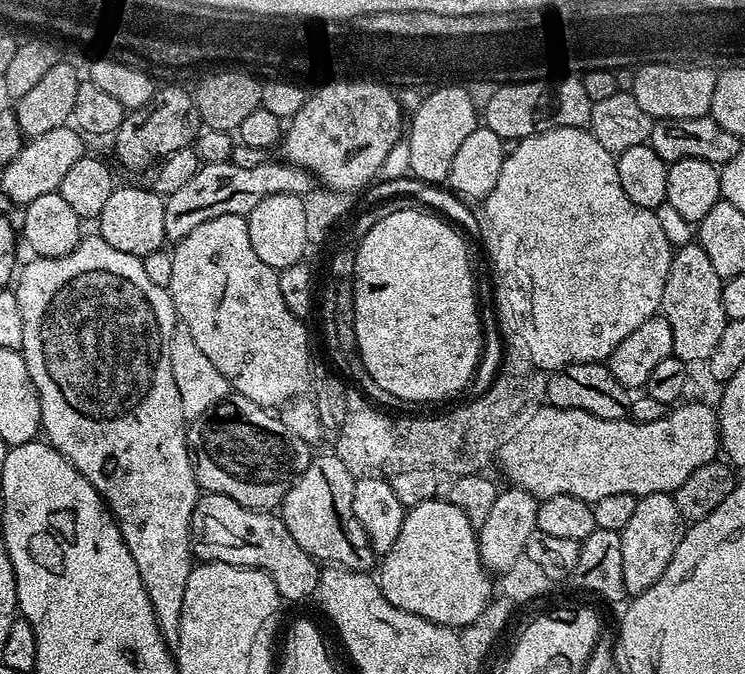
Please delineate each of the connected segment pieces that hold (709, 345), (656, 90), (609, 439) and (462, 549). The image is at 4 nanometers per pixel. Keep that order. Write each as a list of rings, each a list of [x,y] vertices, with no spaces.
[[[693,242],[673,251],[660,306],[666,322],[670,322],[670,334],[674,334],[672,355],[689,366],[695,365],[695,360],[706,362],[714,354],[722,330],[726,330],[729,318],[726,310],[722,310],[723,289],[724,281],[713,276],[710,258],[700,243]]]
[[[641,63],[635,69],[636,77],[632,80],[630,91],[632,97],[650,114],[653,121],[657,120],[681,120],[682,118],[698,118],[707,116],[712,110],[714,98],[714,82],[717,78],[715,71],[711,72],[708,66],[685,66],[683,63]]]
[[[683,404],[673,407],[658,422],[645,424],[637,424],[631,418],[607,420],[586,410],[545,406],[536,411],[534,418],[530,418],[514,438],[500,447],[498,464],[500,460],[500,468],[511,487],[526,490],[540,500],[558,494],[570,494],[589,502],[609,494],[634,494],[637,498],[655,492],[675,494],[698,466],[706,466],[717,459],[721,451],[716,408],[708,404]]]
[[[446,498],[427,500],[405,511],[402,530],[398,530],[398,539],[379,561],[378,572],[379,568],[380,590],[395,608],[418,614],[447,628],[462,630],[467,624],[474,622],[474,618],[482,614],[493,595],[493,577],[480,557],[477,529],[472,527],[470,518],[466,518],[466,514],[462,514],[462,510],[458,510],[458,506],[454,506]]]

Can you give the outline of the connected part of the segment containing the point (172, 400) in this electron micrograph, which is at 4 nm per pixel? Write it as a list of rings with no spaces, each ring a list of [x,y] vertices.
[[[99,234],[85,235],[80,245],[70,250],[70,254],[58,258],[36,256],[23,268],[24,265],[19,269],[14,291],[18,298],[18,307],[22,310],[24,361],[40,399],[40,427],[43,435],[47,443],[57,448],[84,475],[86,482],[94,486],[96,493],[108,505],[108,510],[116,519],[118,530],[126,542],[126,550],[130,550],[130,558],[134,558],[134,566],[138,566],[138,578],[142,578],[146,598],[150,598],[150,606],[154,610],[160,632],[164,635],[164,641],[174,650],[178,646],[182,598],[186,598],[186,578],[190,578],[194,567],[192,514],[198,499],[198,485],[192,469],[192,455],[188,453],[188,424],[182,410],[182,398],[178,398],[178,386],[174,386],[174,370],[170,370],[170,334],[174,334],[178,323],[172,295],[167,288],[150,282],[141,257],[114,250],[114,246],[110,246],[110,242],[106,242]]]

